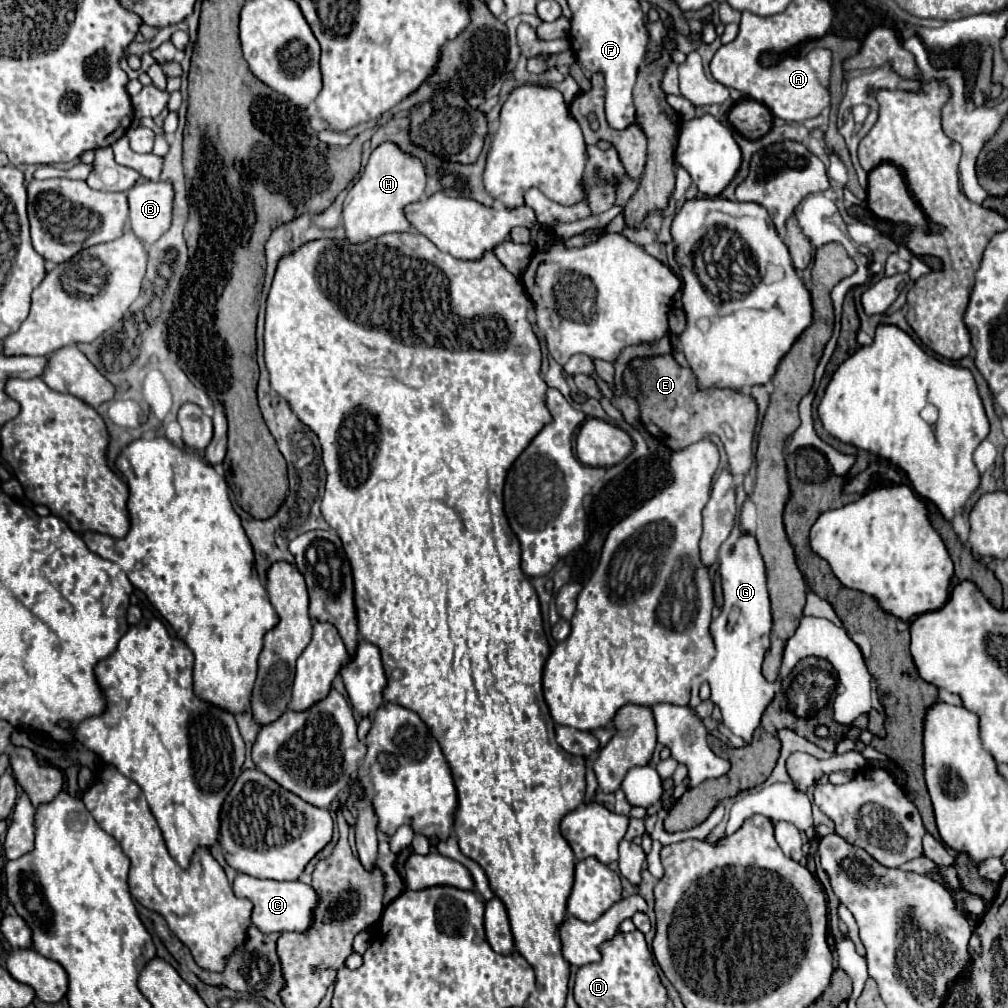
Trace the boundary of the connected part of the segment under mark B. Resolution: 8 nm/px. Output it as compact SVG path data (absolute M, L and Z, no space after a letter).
M140 179L128 191L130 229L144 241L154 243L172 225L174 187L170 181Z

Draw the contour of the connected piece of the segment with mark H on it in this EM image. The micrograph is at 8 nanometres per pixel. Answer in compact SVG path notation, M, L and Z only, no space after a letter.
M386 141L372 151L368 165L360 173L360 179L348 191L342 211L342 225L346 231L346 241L352 245L366 243L386 233L406 233L412 231L404 207L416 203L424 197L426 173L418 159L402 153L394 143Z

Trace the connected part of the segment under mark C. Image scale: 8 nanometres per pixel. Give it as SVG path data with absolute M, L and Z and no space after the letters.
M238 873L234 883L234 895L246 897L254 903L252 923L264 933L282 933L282 931L298 931L304 933L312 925L312 913L318 903L318 895L310 885L300 881L272 881L272 879L256 879L250 875Z

